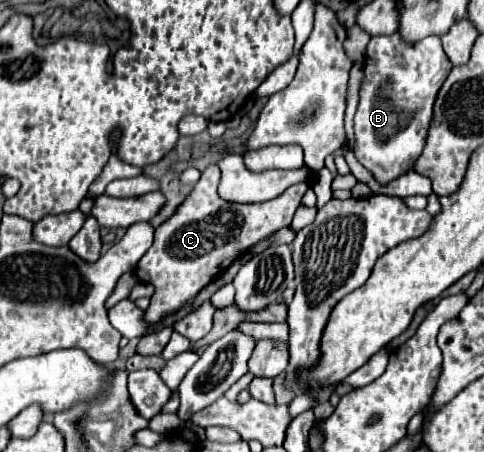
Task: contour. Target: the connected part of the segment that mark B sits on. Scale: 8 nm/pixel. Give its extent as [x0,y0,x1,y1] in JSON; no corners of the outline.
[353,34,451,186]

